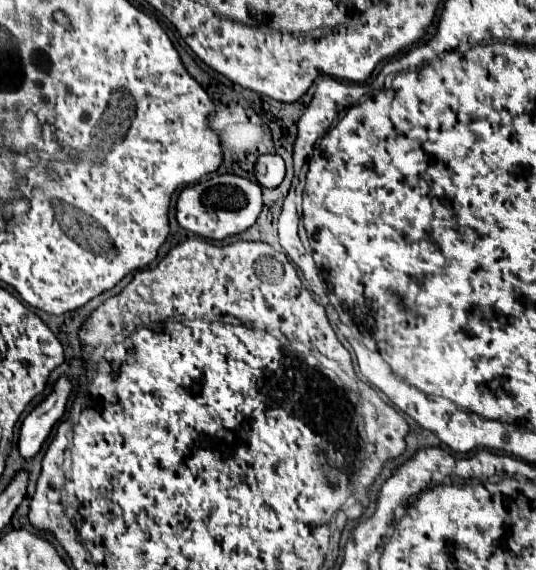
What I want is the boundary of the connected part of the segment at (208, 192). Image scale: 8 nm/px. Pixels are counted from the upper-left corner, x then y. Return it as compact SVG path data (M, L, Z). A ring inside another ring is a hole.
M217 174L207 180L201 180L193 186L187 186L177 198L177 222L187 232L193 232L207 240L225 240L227 236L235 236L257 220L261 212L261 188L247 178L235 174Z

